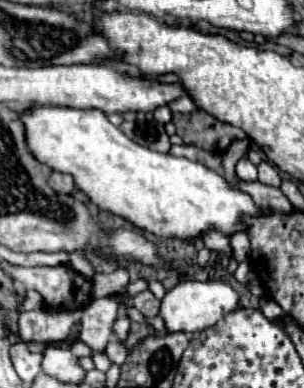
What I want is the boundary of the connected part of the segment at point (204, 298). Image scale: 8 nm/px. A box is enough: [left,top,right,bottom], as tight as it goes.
[158,281,238,337]

